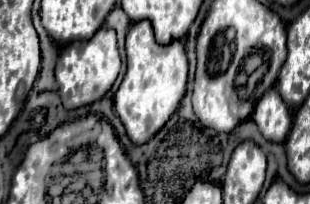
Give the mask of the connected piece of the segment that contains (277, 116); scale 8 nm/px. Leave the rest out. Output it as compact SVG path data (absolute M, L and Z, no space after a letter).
M274 87L268 89L262 95L262 99L256 103L252 119L256 121L260 133L268 141L276 141L276 143L284 143L292 125L292 113Z

